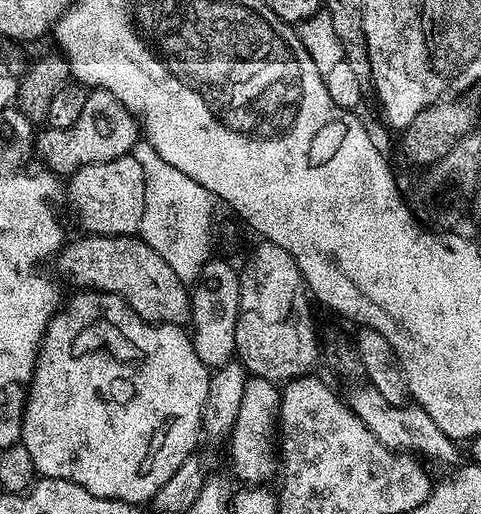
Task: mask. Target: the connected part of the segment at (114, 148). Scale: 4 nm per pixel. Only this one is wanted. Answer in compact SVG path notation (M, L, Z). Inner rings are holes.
M92 89L86 99L86 107L82 107L82 115L78 115L78 123L74 127L65 129L45 128L45 133L37 132L34 137L34 149L45 161L47 168L57 175L71 175L82 167L93 165L94 163L110 163L110 159L127 157L141 136L142 130L131 111L123 105L114 95L110 95L107 89Z

